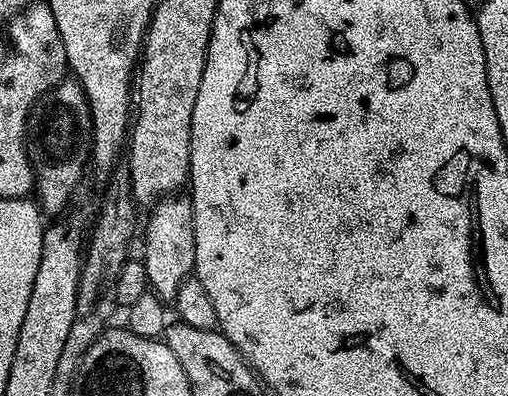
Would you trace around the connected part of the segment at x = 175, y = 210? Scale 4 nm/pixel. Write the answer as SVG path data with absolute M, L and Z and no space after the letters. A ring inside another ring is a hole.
M172 195L158 201L150 210L145 232L145 259L142 261L147 272L147 283L164 302L174 302L181 283L195 271L195 224L190 200L183 195Z

